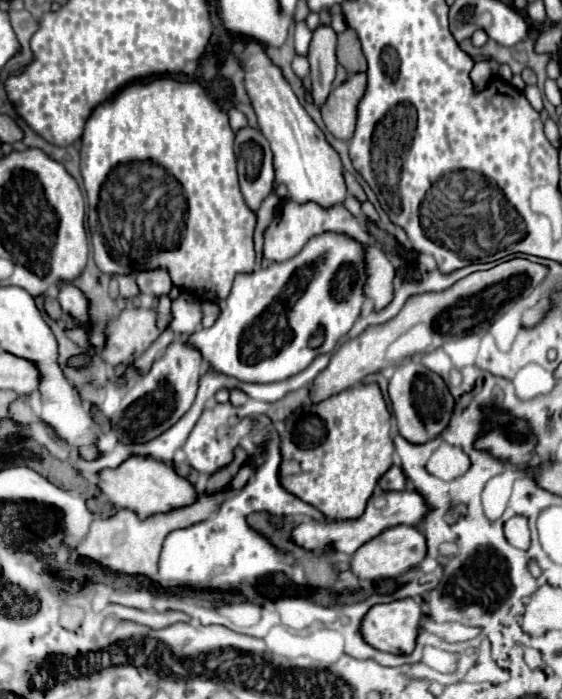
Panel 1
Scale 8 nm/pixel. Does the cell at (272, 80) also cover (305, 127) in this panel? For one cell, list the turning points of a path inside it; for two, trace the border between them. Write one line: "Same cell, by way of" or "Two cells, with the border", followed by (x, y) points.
Same cell, by way of (292, 102)

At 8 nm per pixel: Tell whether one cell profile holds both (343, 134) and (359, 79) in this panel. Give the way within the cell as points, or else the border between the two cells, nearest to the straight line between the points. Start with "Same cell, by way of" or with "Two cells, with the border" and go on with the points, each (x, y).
Same cell, by way of (348, 107)

